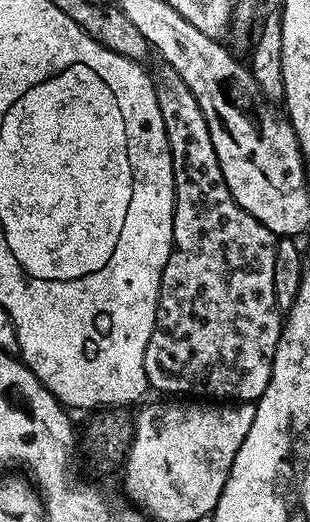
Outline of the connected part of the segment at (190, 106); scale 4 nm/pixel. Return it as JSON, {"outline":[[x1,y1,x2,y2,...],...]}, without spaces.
{"outline":[[164,62,158,69,153,69,154,89,160,102,160,114,164,118,164,130,168,134,168,146,172,154,172,170,174,171,174,248,170,251,168,262,162,271,160,294,158,295,158,313,152,330,152,338,148,338,148,346,144,350,144,374,147,385,158,392,166,392,171,397,205,398,210,402,257,402,264,394,270,381,272,366,276,358,276,346,280,342,280,334,284,323,283,313,276,302,276,290,272,286,272,274,276,274,276,246,279,237,264,226,248,210,244,210,234,201,228,186,224,182,224,174,220,170,220,162,216,158,216,150,212,146,212,134,208,134,208,122,204,122,204,114,188,86,184,86,184,78,172,70]]}

